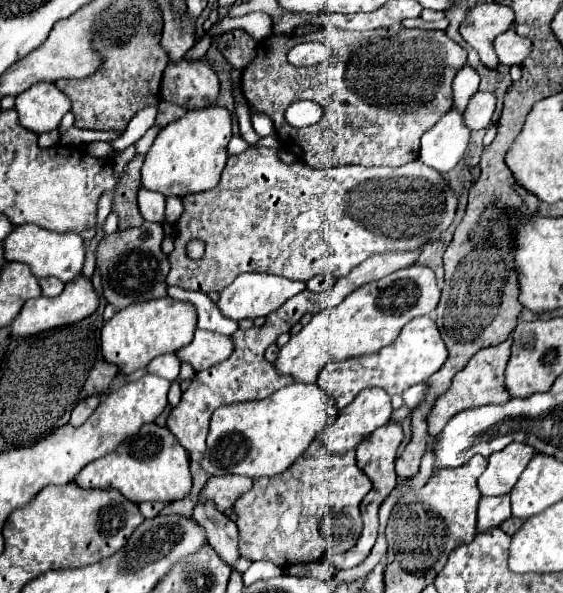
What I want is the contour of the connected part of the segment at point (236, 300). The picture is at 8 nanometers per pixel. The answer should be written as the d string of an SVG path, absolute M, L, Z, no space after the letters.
M243 273L239 275L229 287L225 287L219 295L219 301L217 301L217 307L219 311L229 317L229 319L235 319L235 321L241 321L241 319L255 319L255 317L261 317L261 315L269 315L271 311L279 309L287 299L295 297L297 293L301 293L305 289L305 281L291 281L291 279L285 279L285 277L279 277L279 275L265 275L265 273Z

